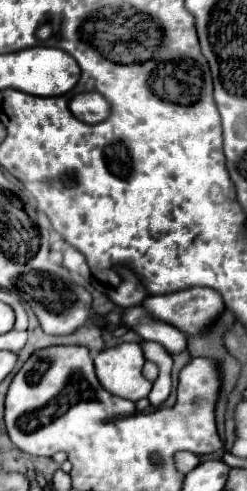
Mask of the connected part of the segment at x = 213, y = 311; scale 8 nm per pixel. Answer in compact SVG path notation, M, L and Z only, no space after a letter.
M189 287L171 295L151 295L143 307L185 335L201 333L223 311L221 295L211 287Z

